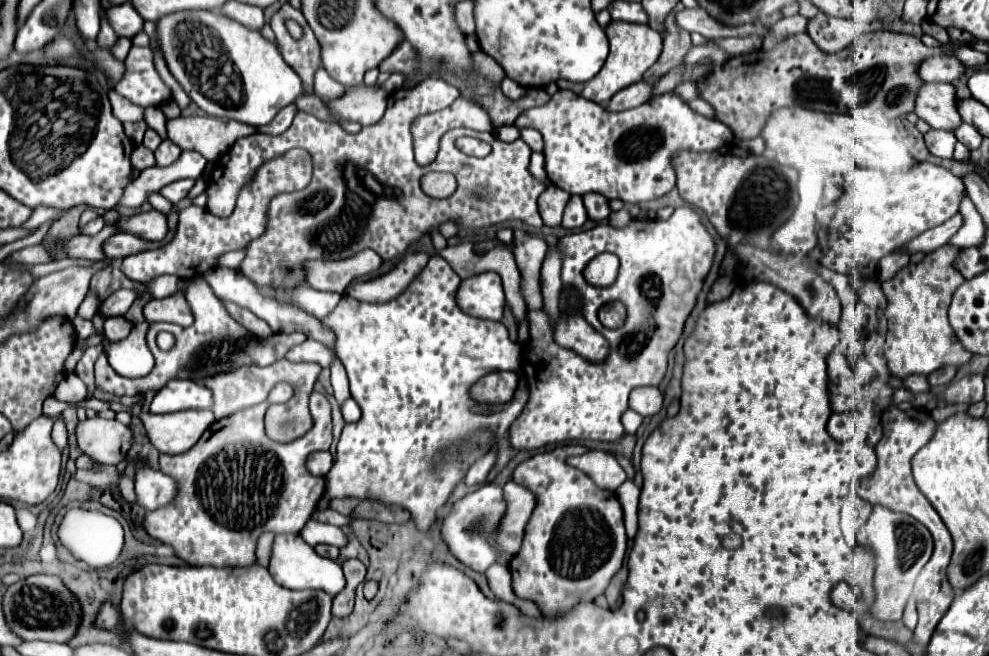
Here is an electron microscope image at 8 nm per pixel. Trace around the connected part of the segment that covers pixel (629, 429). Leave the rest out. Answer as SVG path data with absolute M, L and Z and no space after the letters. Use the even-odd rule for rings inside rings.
M628 409L628 413L622 415L622 425L624 425L626 433L630 433L630 435L636 433L636 429L640 427L640 423L642 423L642 415L638 415L638 413L632 411L632 409Z

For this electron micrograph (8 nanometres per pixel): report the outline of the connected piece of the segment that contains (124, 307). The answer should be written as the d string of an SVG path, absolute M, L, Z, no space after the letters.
M130 289L114 291L108 299L102 301L102 305L100 305L100 309L98 309L98 315L100 315L102 319L122 317L122 315L130 309L130 305L132 305L134 299L136 299L136 293L130 291Z

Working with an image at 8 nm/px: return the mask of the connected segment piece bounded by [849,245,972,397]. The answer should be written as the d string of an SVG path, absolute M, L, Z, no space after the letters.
M944 245L928 253L918 265L906 265L892 279L880 283L886 297L886 308L883 314L871 314L874 319L874 342L866 338L868 351L865 347L863 357L858 357L855 367L849 365L854 373L856 397L858 380L874 379L870 359L875 357L875 351L882 351L888 371L896 379L906 379L910 375L930 375L940 367L962 367L970 361L972 355L968 355L968 351L956 343L952 327L948 327L948 303L956 287L964 281L964 277L952 267L958 251L958 247Z

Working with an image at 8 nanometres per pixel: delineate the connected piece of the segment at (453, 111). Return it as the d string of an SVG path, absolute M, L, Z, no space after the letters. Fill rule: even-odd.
M456 99L450 107L420 115L412 121L412 137L414 137L414 153L420 165L428 165L436 159L440 137L456 127L468 127L476 131L492 131L488 113L476 107L466 99Z

